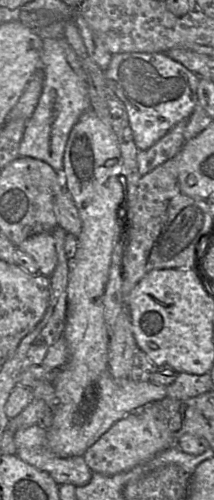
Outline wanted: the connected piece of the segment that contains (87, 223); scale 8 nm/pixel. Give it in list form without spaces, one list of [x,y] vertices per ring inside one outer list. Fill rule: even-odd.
[[[92,108],[85,111],[73,126],[63,157],[63,186],[71,194],[82,221],[82,231],[77,237],[78,249],[69,264],[67,287],[67,316],[63,337],[68,347],[68,361],[61,367],[53,381],[55,412],[51,426],[46,429],[50,450],[60,457],[83,456],[114,423],[144,405],[167,397],[167,386],[151,382],[136,382],[130,377],[115,378],[108,367],[109,328],[104,319],[103,295],[109,278],[112,253],[119,235],[117,211],[123,204],[126,192],[122,158],[114,132],[105,125]]]

